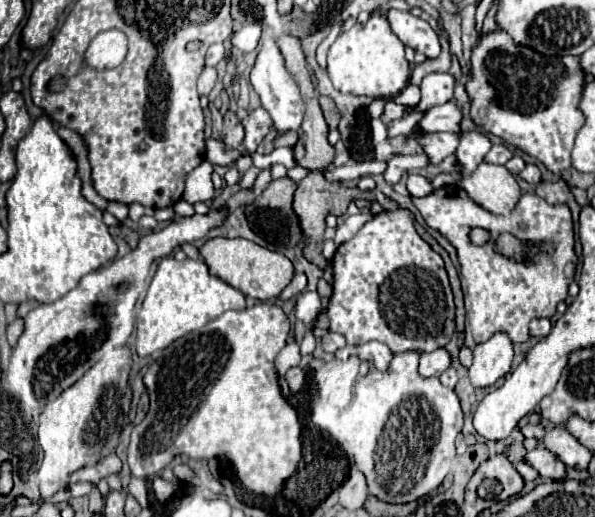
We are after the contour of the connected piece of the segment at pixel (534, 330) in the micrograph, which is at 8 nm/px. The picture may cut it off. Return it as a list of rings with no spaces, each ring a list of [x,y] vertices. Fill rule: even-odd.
[[[535,318],[529,324],[529,334],[531,337],[545,337],[552,329],[552,324],[547,318]],[[539,322],[539,326],[535,326]],[[543,322],[543,326],[541,326]]]

